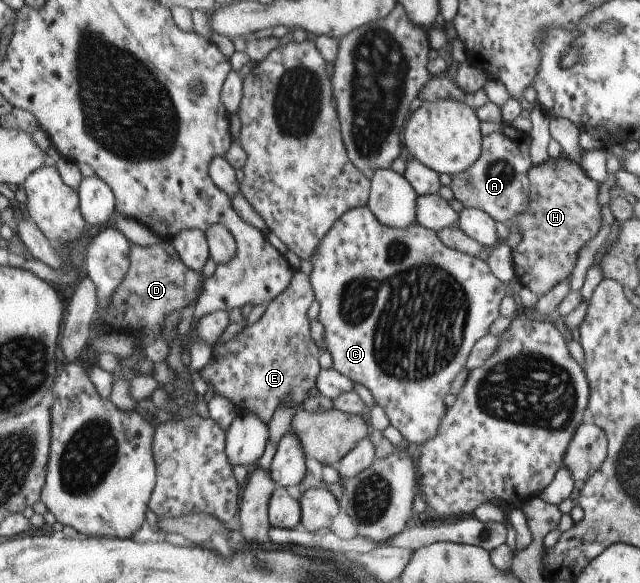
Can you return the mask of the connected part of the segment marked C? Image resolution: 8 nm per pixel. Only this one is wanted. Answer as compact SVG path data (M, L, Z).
M367 205L356 206L348 210L335 223L327 236L323 237L315 254L311 257L311 265L311 282L320 305L318 319L325 327L327 349L333 360L332 367L352 381L364 385L373 396L374 403L381 407L386 414L389 425L395 427L408 443L423 444L427 439L436 435L439 430L440 420L447 409L442 399L450 391L450 383L460 369L465 367L469 351L476 340L487 333L492 321L499 316L498 305L500 305L502 297L508 294L506 285L490 273L485 261L442 245L435 231L426 229L416 222L412 222L411 225L402 229L388 227L375 218Z

